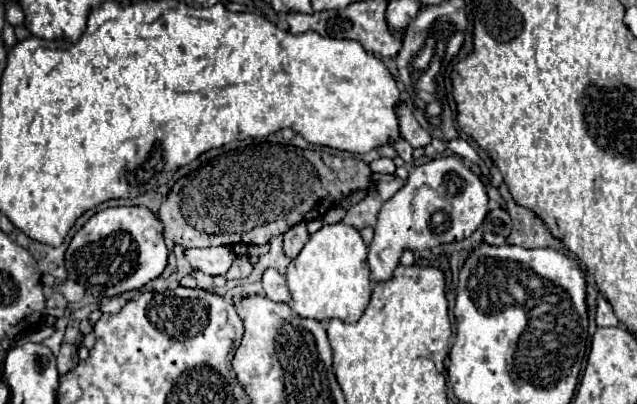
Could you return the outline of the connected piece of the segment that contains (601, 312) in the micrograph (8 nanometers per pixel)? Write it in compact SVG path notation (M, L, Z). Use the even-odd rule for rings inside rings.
M604 297L596 299L596 325L598 327L610 327L610 325L618 325L618 319L612 313L612 307L606 303Z

